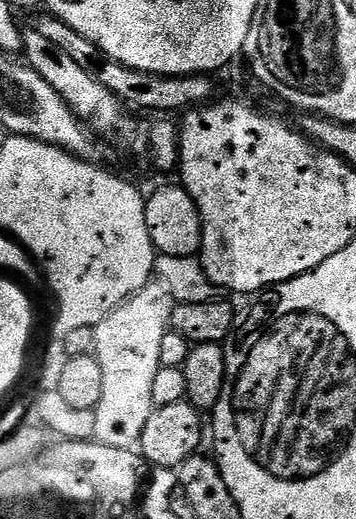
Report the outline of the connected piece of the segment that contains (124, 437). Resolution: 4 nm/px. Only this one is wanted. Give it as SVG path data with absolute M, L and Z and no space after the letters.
M148 283L128 301L122 301L95 326L93 356L101 363L101 399L93 411L94 440L109 447L135 449L149 419L153 403L153 378L161 367L161 335L169 332L173 300L162 283Z

